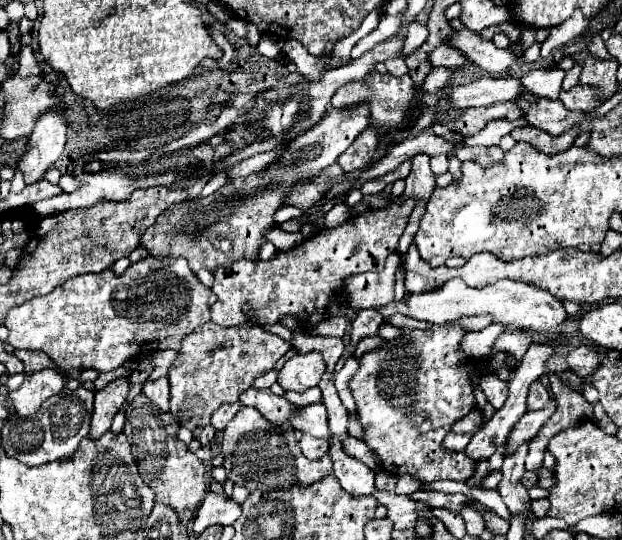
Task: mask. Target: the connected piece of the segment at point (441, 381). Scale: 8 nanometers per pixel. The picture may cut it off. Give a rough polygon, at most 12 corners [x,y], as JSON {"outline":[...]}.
{"outline":[[461,325],[403,329],[349,389],[385,471],[469,481],[443,447],[489,361]]}

